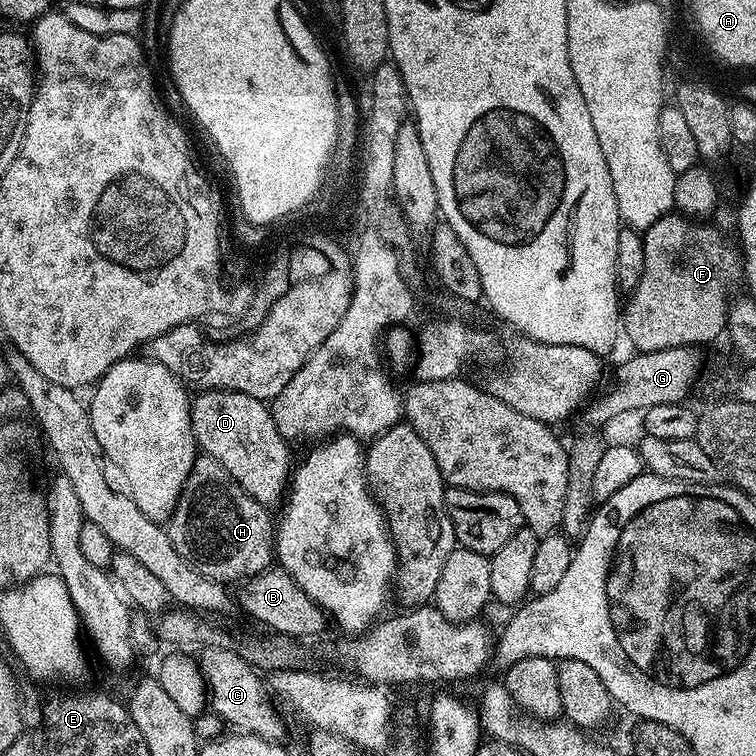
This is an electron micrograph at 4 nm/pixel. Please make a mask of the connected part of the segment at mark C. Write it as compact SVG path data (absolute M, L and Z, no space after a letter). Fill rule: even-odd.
M235 647L205 648L199 654L201 656L198 657L198 665L207 685L211 711L216 711L226 723L233 724L236 727L233 729L240 732L251 732L254 736L261 736L273 742L283 741L284 720L272 705L273 697L265 681L259 680L257 670L242 660Z

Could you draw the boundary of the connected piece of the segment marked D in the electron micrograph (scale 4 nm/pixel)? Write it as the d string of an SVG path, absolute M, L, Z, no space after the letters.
M221 388L197 391L190 403L190 422L197 449L202 450L203 455L218 458L230 478L237 480L250 498L265 506L279 505L286 495L294 466L288 454L289 441L275 425L271 407L250 394Z

